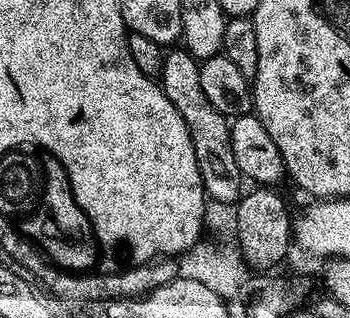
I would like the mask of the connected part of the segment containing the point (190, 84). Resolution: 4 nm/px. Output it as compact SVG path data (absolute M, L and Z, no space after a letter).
M175 46L164 55L161 83L163 92L177 106L177 114L185 118L185 126L189 130L189 138L193 138L193 150L197 154L197 166L201 170L203 191L211 200L234 205L245 188L245 179L237 168L233 158L230 141L231 125L228 117L222 116L213 106L209 106L209 98L201 91L199 77L200 61L196 60L186 48Z

